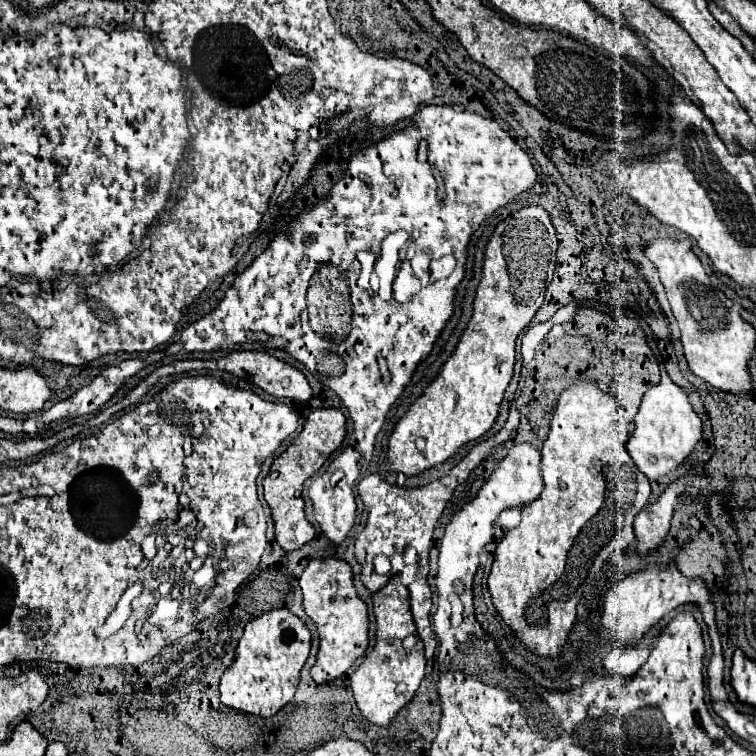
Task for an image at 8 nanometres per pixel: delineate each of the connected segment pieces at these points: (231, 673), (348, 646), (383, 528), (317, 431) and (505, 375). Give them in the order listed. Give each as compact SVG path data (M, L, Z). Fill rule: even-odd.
M271 610L251 620L237 644L233 664L219 682L221 702L229 708L269 718L289 704L299 686L299 672L309 656L311 632L307 624L289 610Z
M313 558L303 570L299 586L303 590L305 614L317 624L319 632L319 652L317 662L311 668L311 676L315 682L331 682L345 674L367 650L367 606L353 586L351 564L339 558Z
M511 406L509 408L509 418L505 422L505 426L489 440L475 444L469 454L451 468L451 472L443 478L439 478L437 482L429 482L427 486L419 486L419 488L405 488L405 486L397 486L397 484L389 484L381 474L369 474L365 476L357 490L359 496L363 500L363 504L369 508L369 518L367 518L367 526L365 530L357 536L355 542L355 556L363 566L361 572L361 580L363 584L375 592L379 588L383 588L387 584L387 580L391 576L399 576L401 584L407 586L409 590L409 604L411 614L416 626L418 638L423 640L425 644L425 656L431 658L435 652L435 636L431 630L430 612L431 612L431 588L429 588L429 548L431 548L431 540L433 540L433 530L435 524L439 520L439 516L445 510L445 504L449 502L449 498L453 496L453 490L457 488L457 484L461 484L463 480L467 480L469 472L487 456L491 456L493 448L503 444L507 438L511 438L511 434L515 432L515 426L519 424L519 414L517 410ZM377 554L385 554L391 560L391 570L385 576L379 576L373 570L373 560ZM417 554L419 554L419 562L417 562ZM419 576L419 578L417 578Z
M317 408L309 414L303 430L293 440L293 444L273 460L269 468L269 476L265 476L263 480L263 488L265 488L265 502L269 504L273 522L275 522L275 540L285 552L301 548L315 536L315 530L307 522L305 510L303 510L305 506L301 498L303 482L323 466L323 462L341 446L343 438L345 438L343 412L337 408Z
M527 206L499 222L485 246L483 276L477 286L473 316L453 354L423 394L397 422L389 438L391 470L419 474L451 458L463 444L483 436L495 422L503 392L513 376L515 340L543 304L553 276L557 232L541 206Z

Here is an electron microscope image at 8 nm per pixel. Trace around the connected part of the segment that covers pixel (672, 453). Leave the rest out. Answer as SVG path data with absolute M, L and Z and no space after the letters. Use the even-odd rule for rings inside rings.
M661 370L661 382L649 388L643 396L639 412L635 416L635 430L629 436L627 450L635 466L651 480L675 470L701 440L701 418L689 402L689 394L671 382L665 370Z

